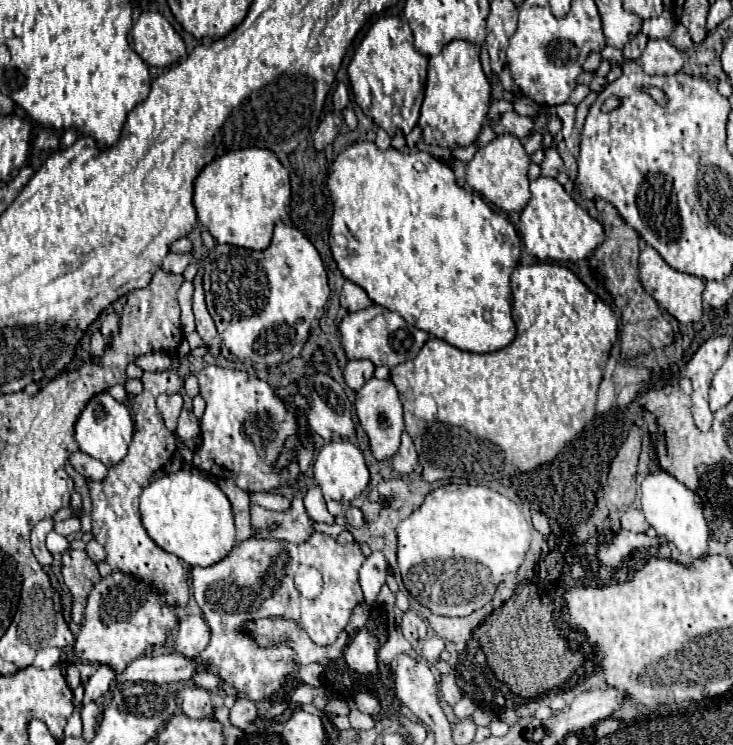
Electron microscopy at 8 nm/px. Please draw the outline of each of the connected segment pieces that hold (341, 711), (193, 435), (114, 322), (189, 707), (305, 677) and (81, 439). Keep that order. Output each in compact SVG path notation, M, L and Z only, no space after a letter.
M330 698L327 700L323 711L328 717L336 715L346 715L350 713L350 709L344 700Z
M182 410L180 418L178 418L178 428L176 434L180 436L182 444L190 450L194 450L200 444L200 424L196 420L196 416L188 410Z
M102 316L100 332L102 336L114 336L118 332L118 316Z
M182 686L176 692L176 700L180 704L180 710L188 718L206 718L212 716L212 706L210 706L210 694L204 688L198 686Z
M314 662L314 664L308 664L308 666L300 666L300 670L296 672L296 678L306 682L306 684L312 684L312 686L318 686L320 684L320 678L324 674L324 664L320 662Z
M108 392L94 394L86 408L80 412L80 418L74 426L74 440L78 442L80 450L96 460L100 460L104 466L112 468L118 464L128 450L128 444L132 442L132 416L128 408L122 402L116 402Z

